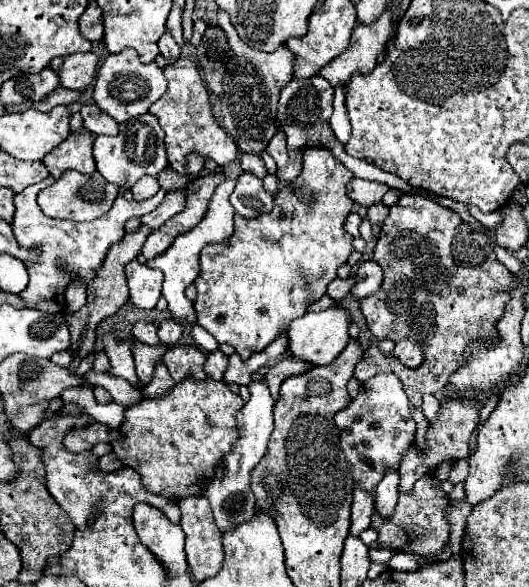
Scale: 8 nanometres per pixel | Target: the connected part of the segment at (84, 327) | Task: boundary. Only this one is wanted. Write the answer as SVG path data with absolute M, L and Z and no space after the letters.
M140 226L138 232L134 234L126 234L122 242L114 244L104 260L104 266L98 270L98 278L92 282L90 286L90 298L86 302L86 306L82 306L78 312L68 312L66 314L66 324L70 328L70 336L72 336L72 346L70 350L78 354L78 358L86 358L92 350L94 350L94 340L96 336L86 336L86 334L94 334L98 324L108 318L108 316L114 316L114 312L118 312L126 302L128 302L128 284L126 284L126 276L124 276L124 266L134 260L142 246L144 246L144 240L146 236L150 234L150 228L146 226Z

